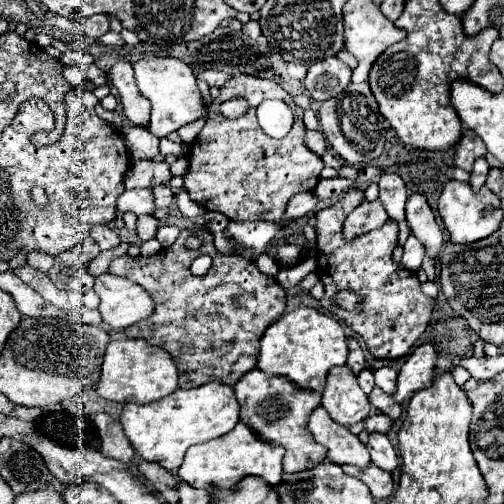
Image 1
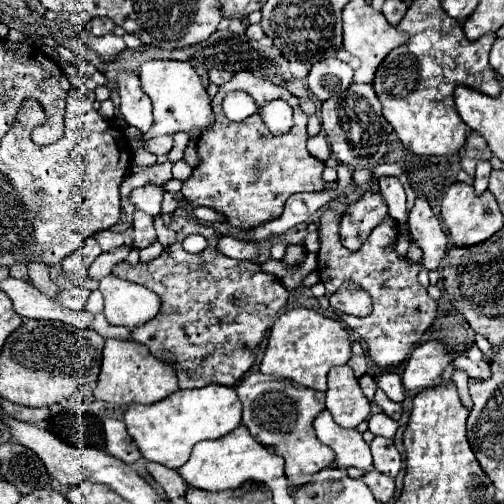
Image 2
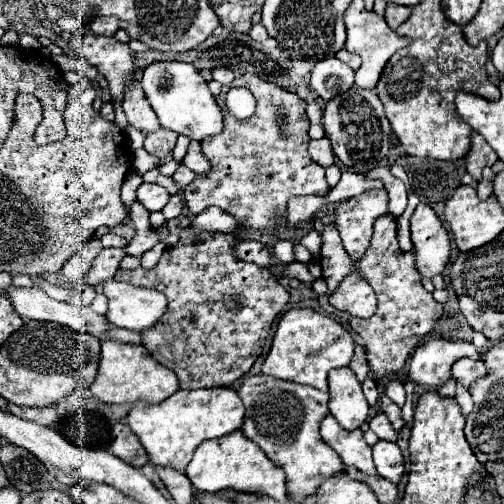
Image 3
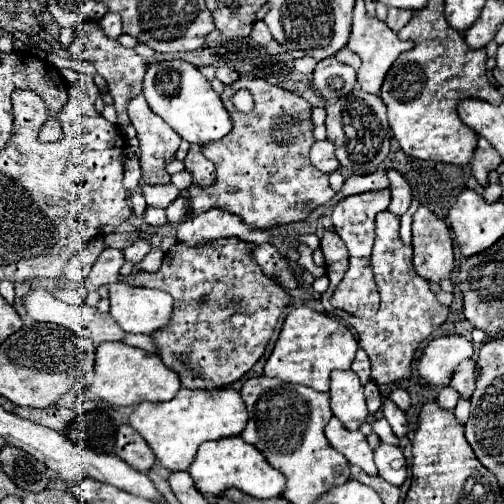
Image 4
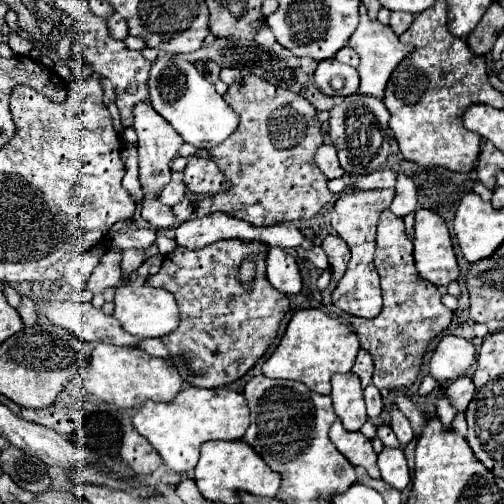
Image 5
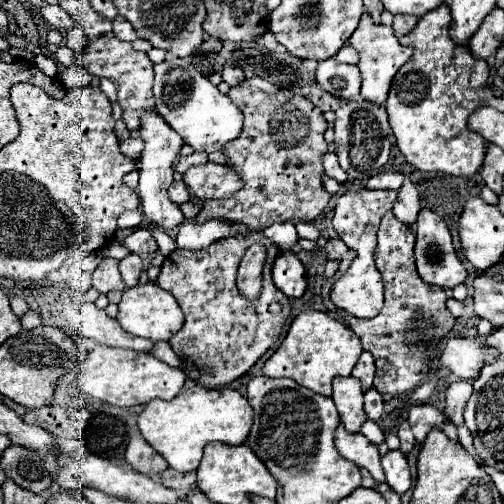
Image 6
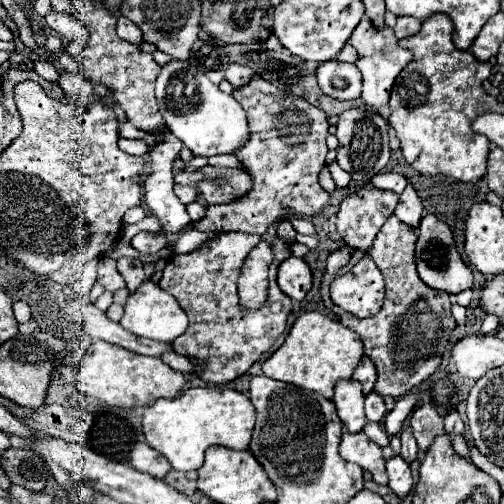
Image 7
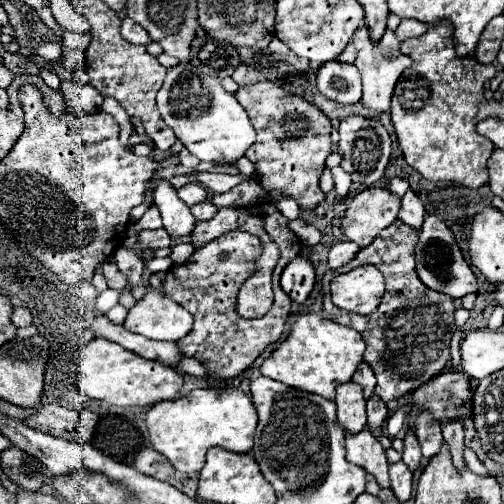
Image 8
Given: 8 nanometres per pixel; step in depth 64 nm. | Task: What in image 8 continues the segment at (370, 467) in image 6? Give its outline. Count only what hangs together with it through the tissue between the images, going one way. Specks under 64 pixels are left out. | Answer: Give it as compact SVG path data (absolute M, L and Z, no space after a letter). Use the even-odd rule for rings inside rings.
M364 428L358 434L346 432L346 460L362 466L368 474L376 478L380 486L384 488L390 486L388 460L386 460L384 448L368 428Z

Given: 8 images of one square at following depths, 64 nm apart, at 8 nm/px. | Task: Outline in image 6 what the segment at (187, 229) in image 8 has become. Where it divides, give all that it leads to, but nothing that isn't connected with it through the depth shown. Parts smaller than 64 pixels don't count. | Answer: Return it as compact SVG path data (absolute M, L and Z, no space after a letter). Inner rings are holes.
M144 112L144 116L140 116L140 138L144 142L144 150L138 162L138 172L140 172L140 186L138 186L138 196L140 196L140 204L142 204L142 214L150 220L152 226L160 228L160 230L172 230L178 224L184 222L184 216L178 208L178 204L172 204L168 200L168 184L172 184L172 166L174 160L182 148L182 140L176 132L172 132L172 128L168 128L166 120L162 120L162 116L158 116L158 112Z

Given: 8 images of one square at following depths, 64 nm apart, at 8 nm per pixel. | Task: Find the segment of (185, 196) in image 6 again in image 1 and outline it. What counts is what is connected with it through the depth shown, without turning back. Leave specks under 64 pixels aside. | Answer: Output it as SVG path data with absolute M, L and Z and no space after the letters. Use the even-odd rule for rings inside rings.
M144 188L144 190L126 190L124 194L120 194L116 200L116 214L126 214L126 212L132 212L136 216L154 214L156 206L152 192Z

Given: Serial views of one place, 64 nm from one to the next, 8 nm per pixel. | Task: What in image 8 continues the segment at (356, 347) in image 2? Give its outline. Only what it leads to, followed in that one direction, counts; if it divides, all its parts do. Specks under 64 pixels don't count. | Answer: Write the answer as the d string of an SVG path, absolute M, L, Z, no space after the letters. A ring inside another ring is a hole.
M360 362L358 370L356 370L356 372L354 372L354 376L352 376L352 382L356 382L356 384L360 384L360 386L362 386L362 390L364 390L364 398L368 400L368 398L372 396L372 392L374 392L376 376L374 376L372 368L370 368L366 362Z

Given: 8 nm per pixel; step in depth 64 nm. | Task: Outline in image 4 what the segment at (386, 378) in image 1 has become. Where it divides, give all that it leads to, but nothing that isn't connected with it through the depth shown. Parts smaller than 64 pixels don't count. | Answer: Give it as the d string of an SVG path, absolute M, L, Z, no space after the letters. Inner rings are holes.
M402 388L392 390L392 392L390 392L390 400L392 400L398 408L402 408L404 412L406 412L406 410L408 410L408 406L410 406L410 396L408 396L408 392L406 392L406 390L402 390Z

